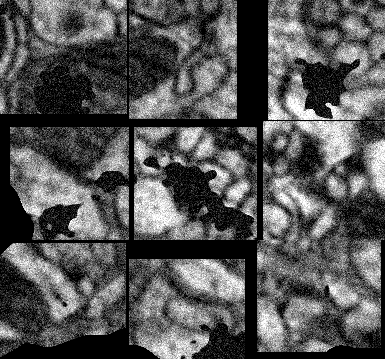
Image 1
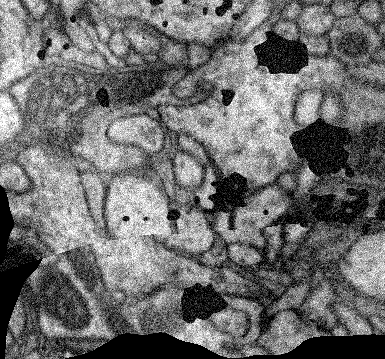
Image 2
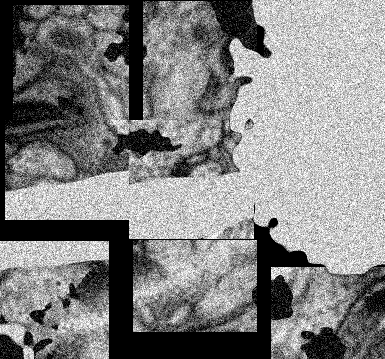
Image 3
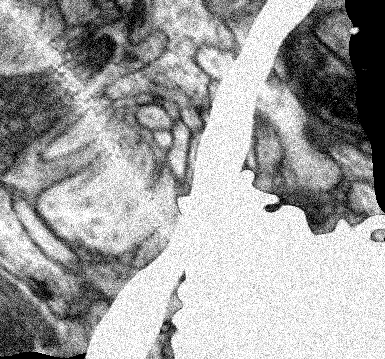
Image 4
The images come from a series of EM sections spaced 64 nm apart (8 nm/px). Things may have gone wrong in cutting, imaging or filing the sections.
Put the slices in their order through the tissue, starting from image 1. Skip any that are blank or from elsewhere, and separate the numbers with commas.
1, 4, 3, 2

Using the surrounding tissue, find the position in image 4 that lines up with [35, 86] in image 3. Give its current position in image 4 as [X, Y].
[320, 54]

